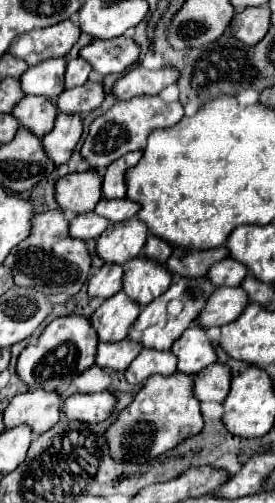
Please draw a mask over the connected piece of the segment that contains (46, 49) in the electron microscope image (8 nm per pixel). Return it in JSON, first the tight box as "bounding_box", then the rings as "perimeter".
{"bounding_box":[23,21,81,67],"perimeter":[[[61,21],[53,27],[29,31],[27,35],[23,35],[23,39],[31,39],[33,47],[27,55],[23,55],[23,61],[33,67],[49,57],[65,57],[71,51],[73,43],[79,39],[79,35],[81,29],[75,27],[71,21]]]}

